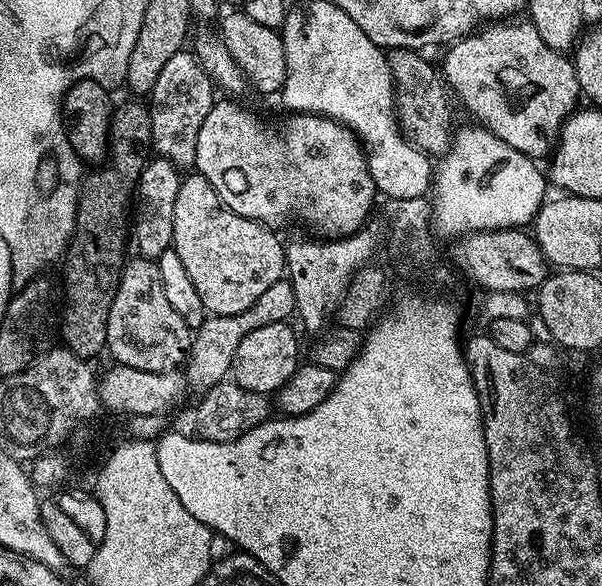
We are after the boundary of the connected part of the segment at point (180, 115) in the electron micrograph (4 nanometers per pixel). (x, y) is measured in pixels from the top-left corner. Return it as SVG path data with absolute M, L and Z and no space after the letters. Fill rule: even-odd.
M183 50L172 54L156 78L156 86L148 94L150 110L150 142L159 157L172 162L179 170L190 170L196 162L196 138L200 126L208 118L208 110L216 103L216 85L203 70L193 51Z

